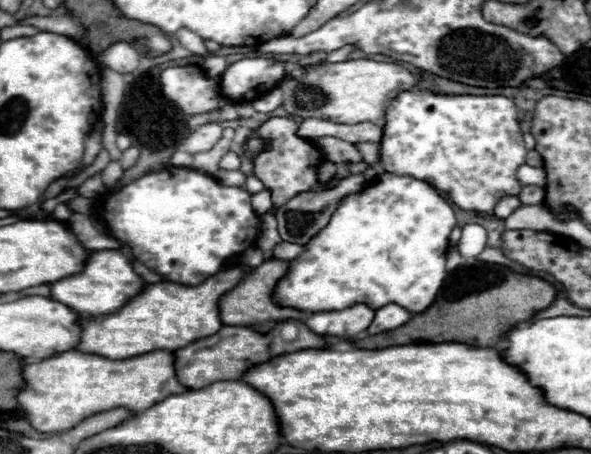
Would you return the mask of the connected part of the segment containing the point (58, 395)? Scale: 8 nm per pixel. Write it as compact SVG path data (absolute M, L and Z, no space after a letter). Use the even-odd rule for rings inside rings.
M70 350L36 364L26 364L24 378L26 386L18 394L18 402L30 424L46 434L60 434L62 430L78 426L78 422L90 418L90 414L114 408L142 412L170 394L182 394L188 390L174 374L174 352L170 350L156 350L126 360L110 360L98 354Z

